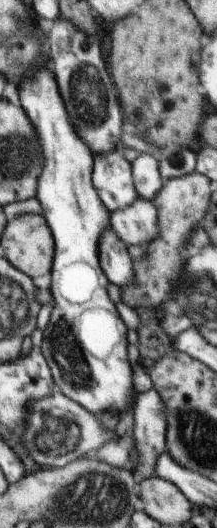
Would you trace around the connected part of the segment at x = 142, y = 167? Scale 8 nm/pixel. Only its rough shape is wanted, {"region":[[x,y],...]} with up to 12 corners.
{"region":[[156,157],[131,165],[139,198],[153,201],[163,186]]}

